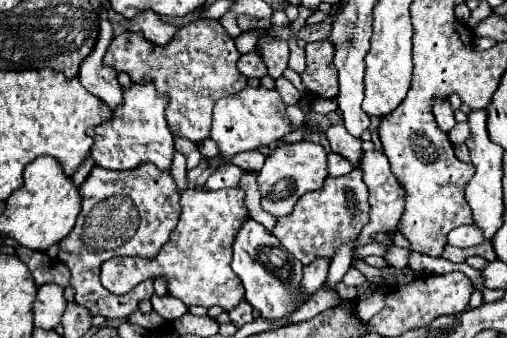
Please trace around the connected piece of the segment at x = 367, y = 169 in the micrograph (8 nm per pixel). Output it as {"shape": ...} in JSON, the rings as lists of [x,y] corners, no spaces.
{"shape":[[[365,151],[363,163],[359,167],[363,169],[363,181],[369,187],[369,205],[371,205],[369,223],[363,227],[363,231],[359,235],[359,245],[367,245],[367,243],[373,243],[373,239],[371,239],[373,233],[377,233],[377,231],[395,231],[397,229],[397,223],[399,223],[403,207],[405,207],[405,191],[397,183],[397,179],[391,175],[389,161],[387,161],[385,153]]]}

